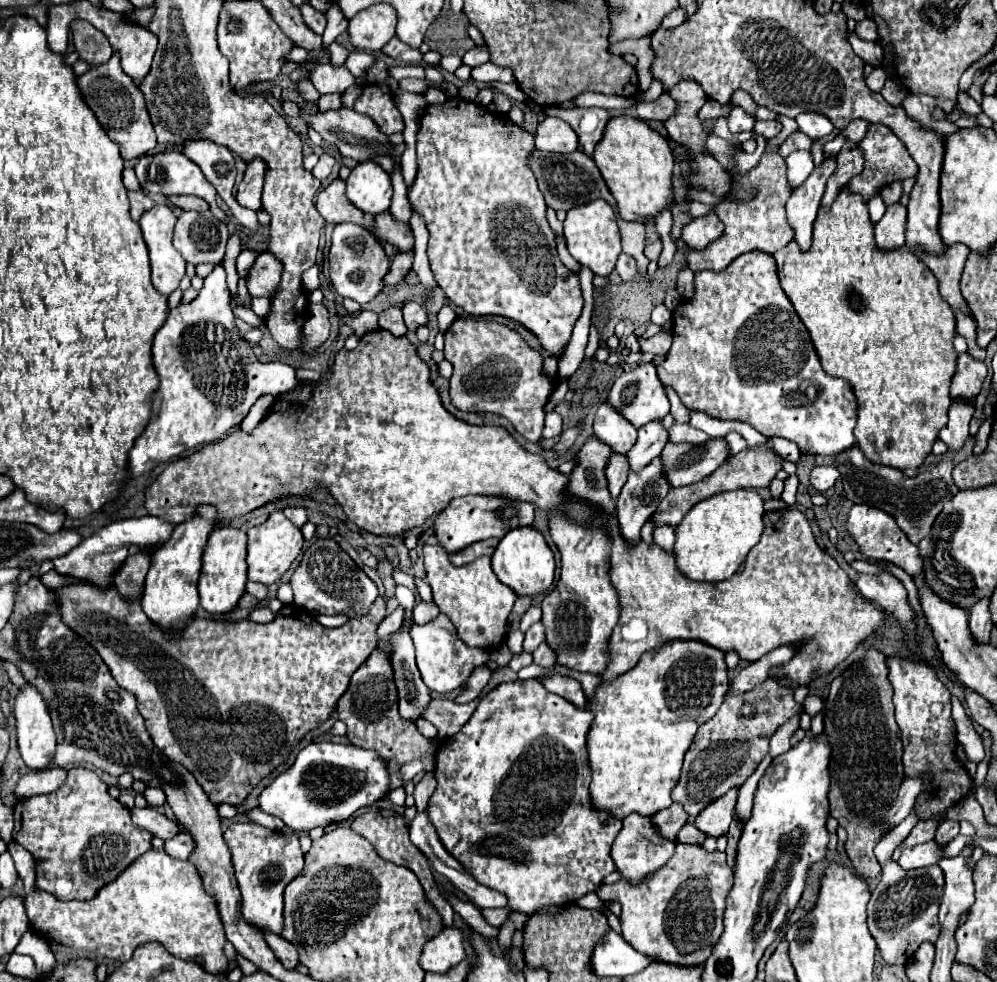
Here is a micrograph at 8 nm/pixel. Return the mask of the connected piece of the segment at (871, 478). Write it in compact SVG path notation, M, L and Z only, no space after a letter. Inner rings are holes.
M858 445L842 451L836 455L836 469L840 471L840 479L844 483L844 495L852 503L866 503L876 509L886 511L892 515L898 523L898 527L906 533L906 537L918 545L920 539L928 537L928 531L936 519L936 515L942 511L944 501L948 501L950 491L952 495L958 493L958 487L954 485L952 479L952 459L940 461L934 469L924 471L916 477L908 477L898 469L886 467L886 465L876 465L864 457ZM902 475L904 475L904 489L902 489Z

